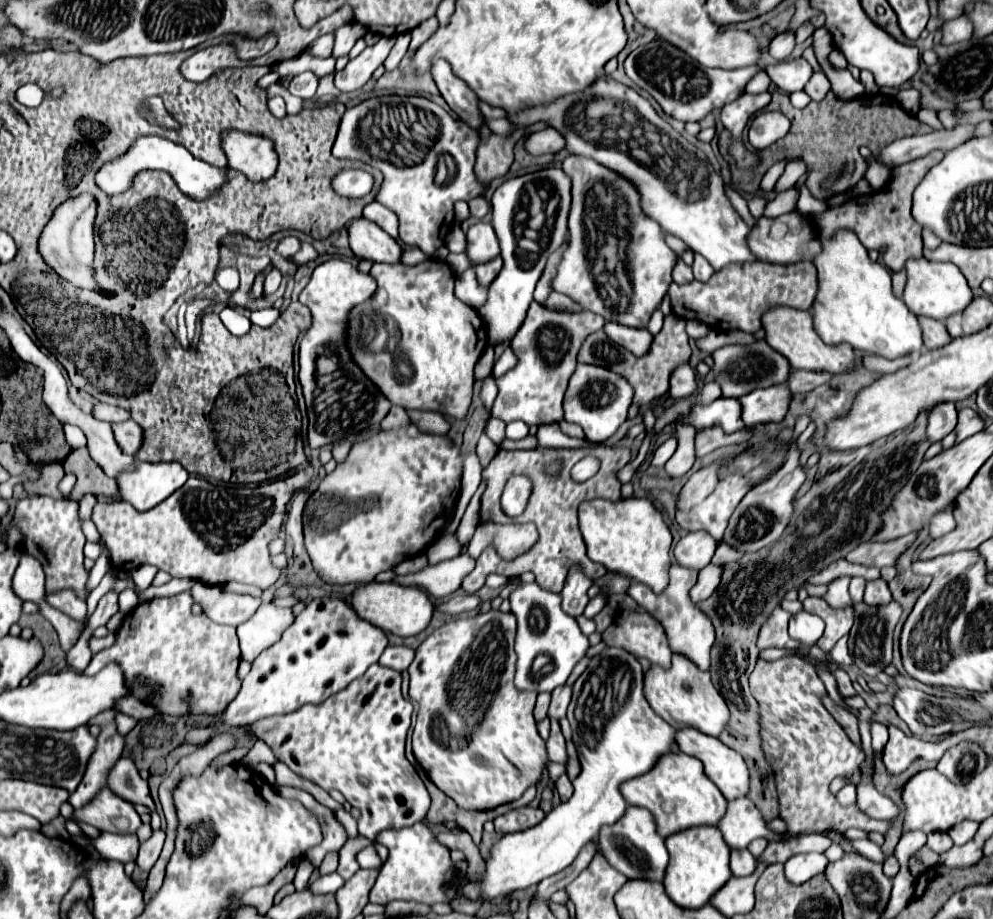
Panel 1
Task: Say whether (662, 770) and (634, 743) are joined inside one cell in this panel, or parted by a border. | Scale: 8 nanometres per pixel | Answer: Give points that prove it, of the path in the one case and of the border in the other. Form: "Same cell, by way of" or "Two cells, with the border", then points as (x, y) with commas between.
Two cells, with the border (628, 806), (621, 795), (621, 783), (648, 773), (649, 769), (652, 769), (653, 765), (665, 753), (670, 752)

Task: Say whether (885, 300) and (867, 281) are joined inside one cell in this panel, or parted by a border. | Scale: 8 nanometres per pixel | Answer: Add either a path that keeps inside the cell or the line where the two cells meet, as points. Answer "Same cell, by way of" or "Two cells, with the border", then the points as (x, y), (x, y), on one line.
Same cell, by way of (874, 293)

